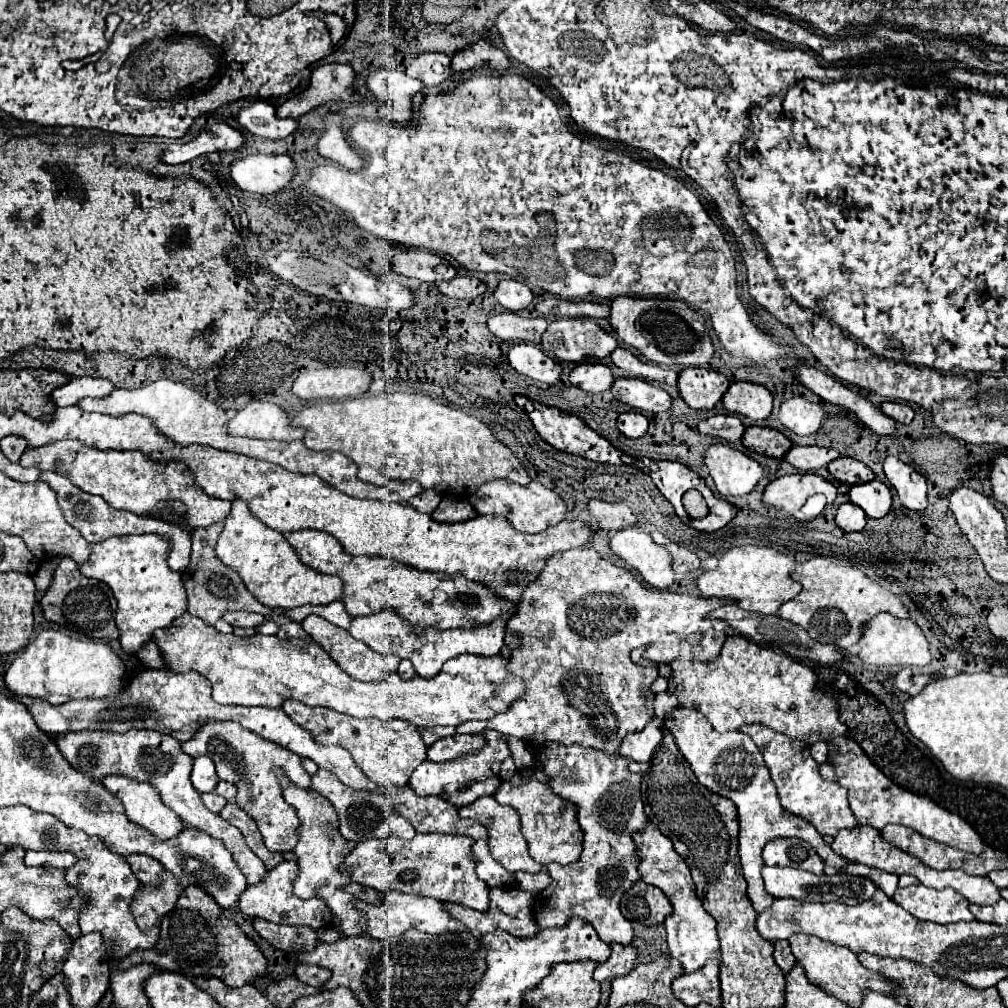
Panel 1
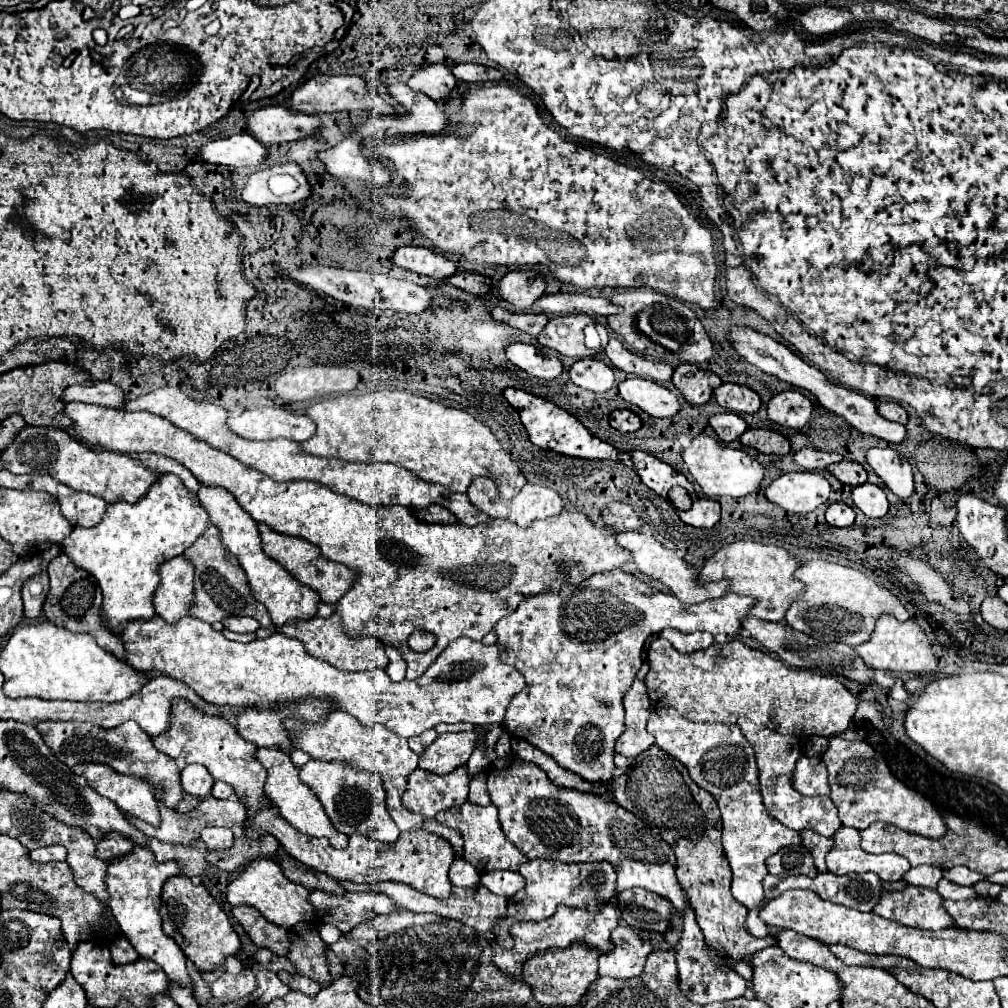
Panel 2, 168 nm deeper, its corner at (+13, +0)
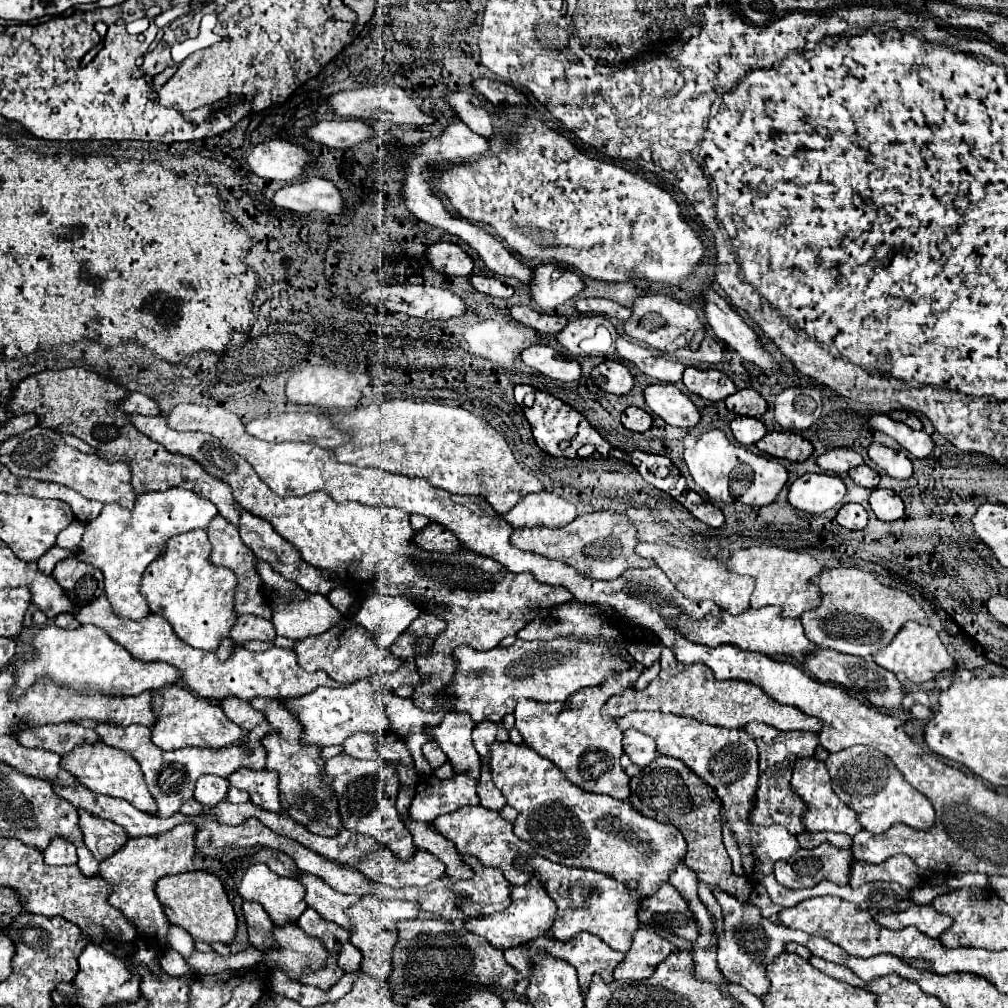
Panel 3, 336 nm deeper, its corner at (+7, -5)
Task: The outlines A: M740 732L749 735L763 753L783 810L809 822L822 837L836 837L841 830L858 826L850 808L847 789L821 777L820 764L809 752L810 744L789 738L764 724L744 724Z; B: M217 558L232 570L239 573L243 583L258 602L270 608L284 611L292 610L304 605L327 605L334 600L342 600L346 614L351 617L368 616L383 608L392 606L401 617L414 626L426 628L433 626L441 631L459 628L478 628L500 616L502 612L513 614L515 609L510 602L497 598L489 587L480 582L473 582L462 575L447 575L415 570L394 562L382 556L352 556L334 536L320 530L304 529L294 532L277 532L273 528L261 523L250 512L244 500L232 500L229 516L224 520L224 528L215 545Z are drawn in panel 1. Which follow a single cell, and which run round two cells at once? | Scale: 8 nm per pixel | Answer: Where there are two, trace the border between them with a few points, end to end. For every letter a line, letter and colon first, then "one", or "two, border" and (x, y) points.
A: one
B: two, border (283, 533), (284, 540), (306, 565), (321, 573), (336, 576), (341, 581), (342, 599)

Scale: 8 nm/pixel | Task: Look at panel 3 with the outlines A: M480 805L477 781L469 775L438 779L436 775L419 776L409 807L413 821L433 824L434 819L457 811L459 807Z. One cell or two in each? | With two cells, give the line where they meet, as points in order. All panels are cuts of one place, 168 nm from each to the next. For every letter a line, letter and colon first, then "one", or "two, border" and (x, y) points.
A: one

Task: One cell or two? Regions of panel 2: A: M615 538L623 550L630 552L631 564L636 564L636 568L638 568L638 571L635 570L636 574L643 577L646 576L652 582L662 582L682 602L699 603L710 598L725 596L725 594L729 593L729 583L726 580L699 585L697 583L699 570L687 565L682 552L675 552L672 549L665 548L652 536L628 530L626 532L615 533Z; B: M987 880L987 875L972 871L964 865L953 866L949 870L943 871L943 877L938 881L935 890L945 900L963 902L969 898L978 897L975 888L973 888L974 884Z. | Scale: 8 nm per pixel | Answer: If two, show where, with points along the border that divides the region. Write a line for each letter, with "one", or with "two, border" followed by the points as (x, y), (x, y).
A: one
B: two, border (943, 877), (955, 883), (972, 887)

